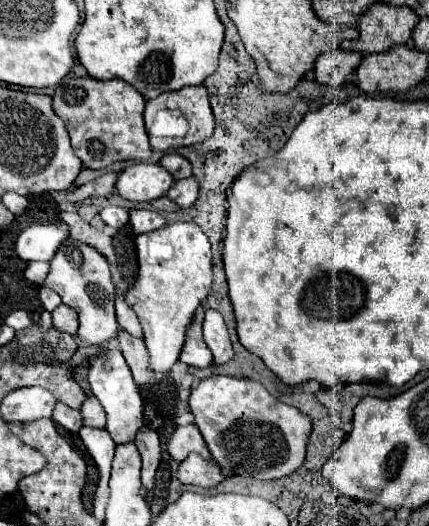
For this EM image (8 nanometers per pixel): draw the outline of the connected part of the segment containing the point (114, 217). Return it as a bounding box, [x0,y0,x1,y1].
[101,205,129,229]

